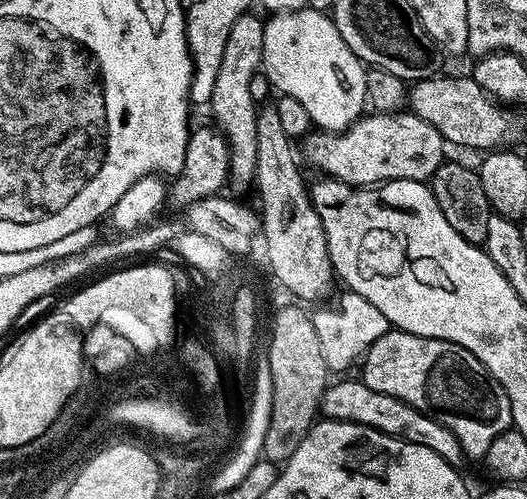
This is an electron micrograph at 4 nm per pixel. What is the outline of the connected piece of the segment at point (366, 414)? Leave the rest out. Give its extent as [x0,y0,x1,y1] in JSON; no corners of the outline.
[320,379,468,467]

